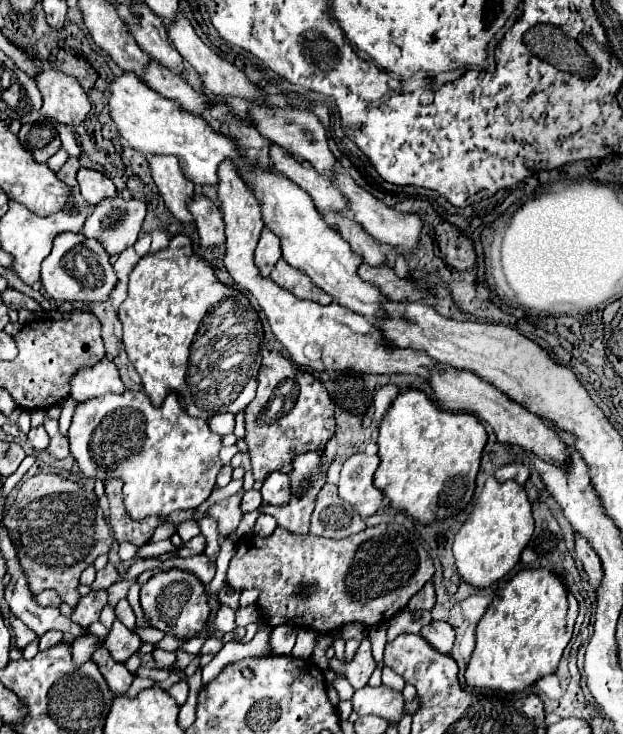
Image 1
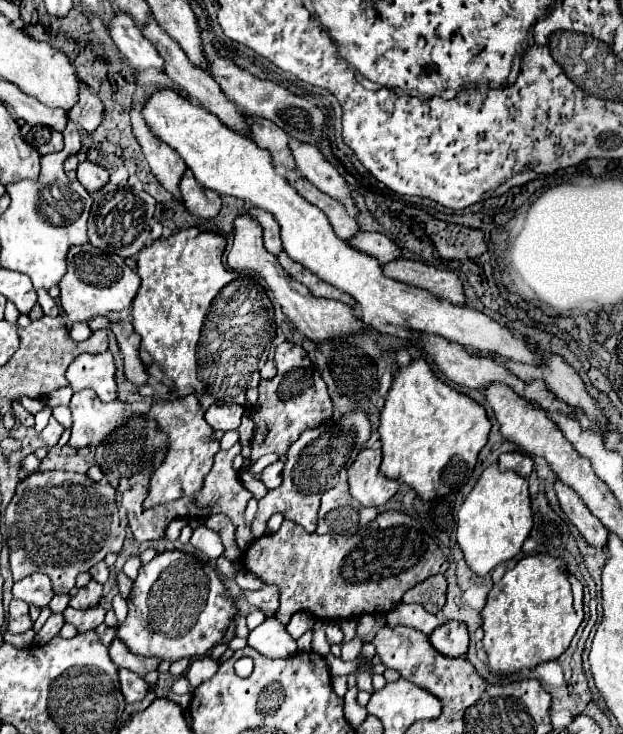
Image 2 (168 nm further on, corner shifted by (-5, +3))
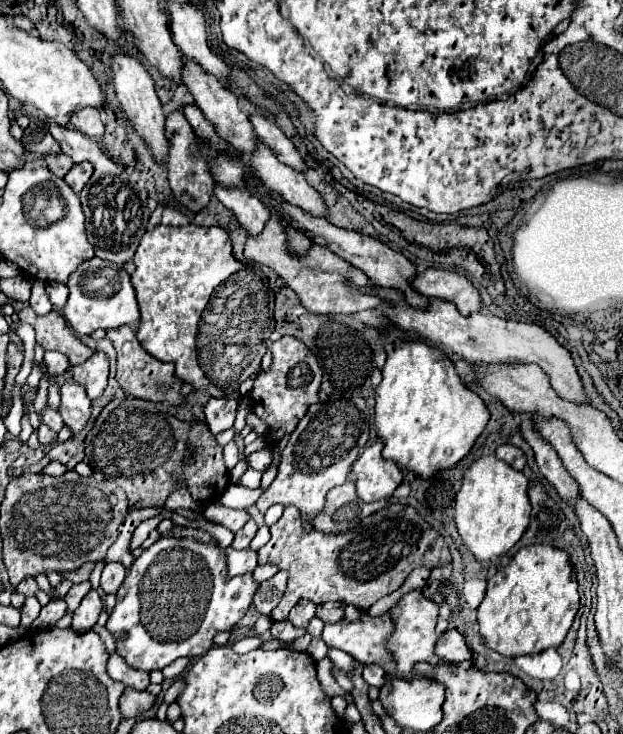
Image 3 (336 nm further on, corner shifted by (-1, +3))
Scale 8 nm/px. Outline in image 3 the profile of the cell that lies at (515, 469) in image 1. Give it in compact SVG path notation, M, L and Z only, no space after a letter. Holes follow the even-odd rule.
M502 445L502 447L498 447L498 449L496 449L496 457L502 459L504 463L512 465L512 467L518 469L518 471L522 471L524 465L526 465L524 453L522 453L518 447L514 447L514 445Z

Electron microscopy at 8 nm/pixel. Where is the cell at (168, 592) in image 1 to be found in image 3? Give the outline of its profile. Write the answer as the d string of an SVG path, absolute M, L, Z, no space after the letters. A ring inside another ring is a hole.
M160 537L128 569L106 629L114 635L116 653L124 661L150 673L178 657L200 657L212 649L214 635L230 631L246 615L256 589L252 573L228 577L220 547L194 539Z

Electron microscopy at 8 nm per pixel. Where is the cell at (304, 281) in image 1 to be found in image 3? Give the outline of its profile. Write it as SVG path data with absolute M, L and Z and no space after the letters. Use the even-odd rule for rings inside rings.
M272 217L266 223L264 231L258 237L248 237L246 249L244 249L244 257L250 259L252 263L266 265L266 267L274 269L286 281L286 285L296 291L296 295L300 297L302 305L310 313L318 313L318 315L354 315L358 311L374 309L378 305L384 307L382 299L378 299L374 295L352 291L350 287L344 285L344 277L348 281L352 281L354 285L360 285L360 287L368 285L370 279L360 269L354 269L348 261L344 261L344 259L336 257L334 253L330 253L326 247L314 245L308 255L294 255L294 253L290 255L290 251L286 247L284 229L280 227L276 217Z

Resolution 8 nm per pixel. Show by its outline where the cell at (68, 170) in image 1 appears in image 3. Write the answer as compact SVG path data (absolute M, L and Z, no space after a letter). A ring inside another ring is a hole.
M64 153L46 155L46 163L48 163L48 169L50 169L56 177L64 177L64 175L70 171L70 167L74 165L72 159L70 159L68 155L64 155Z

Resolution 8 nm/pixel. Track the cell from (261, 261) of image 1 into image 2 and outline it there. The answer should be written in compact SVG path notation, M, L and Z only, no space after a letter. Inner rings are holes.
M250 207L248 215L254 215L254 219L258 221L258 225L262 227L266 251L270 251L272 255L276 255L278 251L282 251L282 239L280 239L280 229L278 229L276 219L268 211L258 209L258 207Z

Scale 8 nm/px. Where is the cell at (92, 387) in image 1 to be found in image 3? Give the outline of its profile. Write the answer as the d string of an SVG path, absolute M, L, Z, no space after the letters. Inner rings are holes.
M98 351L82 365L70 367L66 373L74 375L76 383L84 385L90 399L98 399L108 385L108 357Z

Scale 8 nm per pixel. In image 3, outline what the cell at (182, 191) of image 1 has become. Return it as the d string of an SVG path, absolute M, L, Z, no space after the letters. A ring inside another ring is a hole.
M114 55L112 57L112 71L114 71L114 87L116 87L116 95L118 101L126 113L126 119L132 123L134 131L146 141L152 159L158 165L166 163L166 155L170 153L170 141L166 139L166 115L162 111L162 103L156 97L154 91L154 81L148 75L148 71L142 67L142 63L130 55Z

